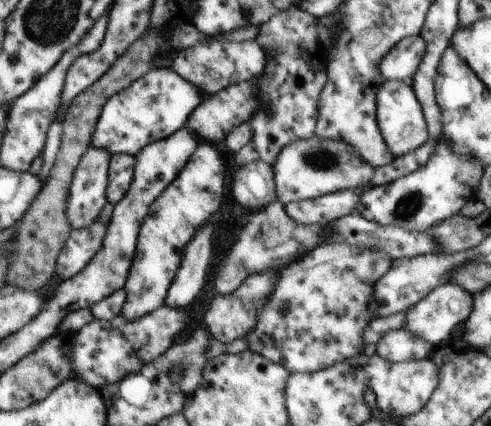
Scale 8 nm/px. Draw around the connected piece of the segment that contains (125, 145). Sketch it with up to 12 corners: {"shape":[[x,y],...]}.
{"shape":[[153,67],[109,99],[95,145],[113,156],[183,127],[200,90]]}

